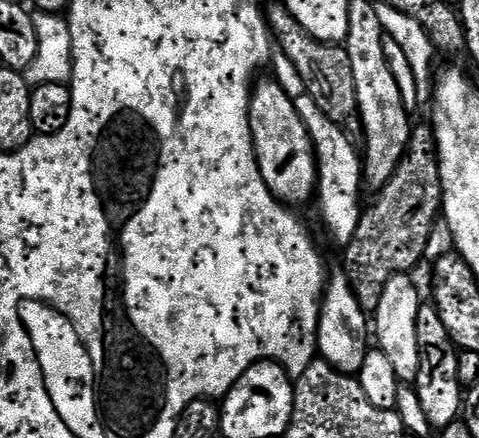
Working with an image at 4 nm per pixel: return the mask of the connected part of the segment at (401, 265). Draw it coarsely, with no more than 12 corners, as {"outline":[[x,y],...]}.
{"outline":[[417,125],[360,216],[348,278],[374,312],[423,263],[444,189],[431,125]]}

